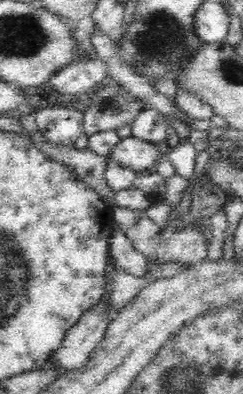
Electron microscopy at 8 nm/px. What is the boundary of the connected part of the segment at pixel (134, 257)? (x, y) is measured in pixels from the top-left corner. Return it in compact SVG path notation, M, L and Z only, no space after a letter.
M115 225L110 239L110 255L114 256L124 271L137 277L145 277L147 271L147 258L135 250L133 243L127 239L123 231Z

